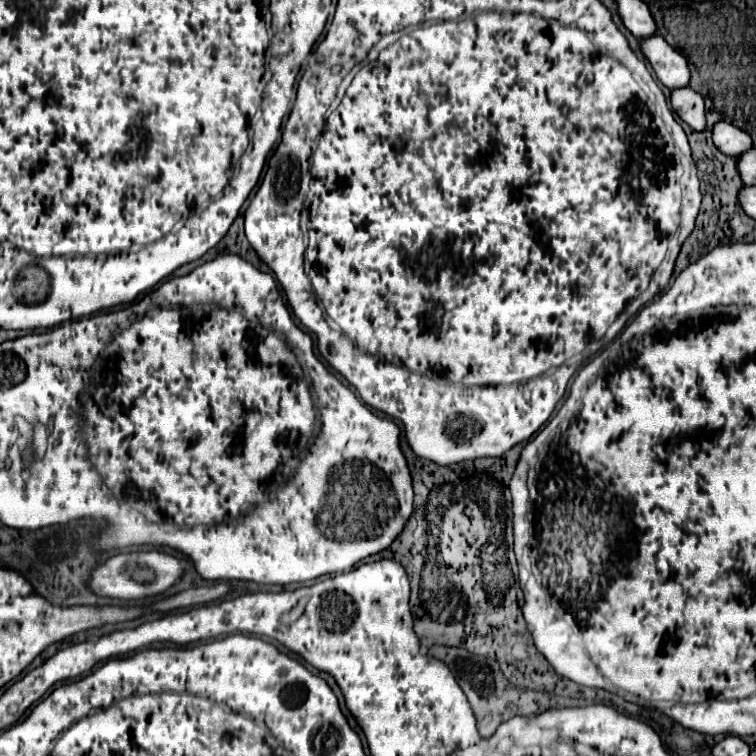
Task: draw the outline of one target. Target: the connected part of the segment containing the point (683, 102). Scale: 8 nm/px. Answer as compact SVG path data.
M684 87L682 91L672 91L672 107L680 115L684 123L688 123L694 131L702 133L706 129L706 111L704 99L700 93Z

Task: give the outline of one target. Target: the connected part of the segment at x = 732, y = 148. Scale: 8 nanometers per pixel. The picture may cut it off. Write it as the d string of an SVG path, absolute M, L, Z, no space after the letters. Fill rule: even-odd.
M722 121L722 123L716 123L714 129L712 129L712 139L714 139L714 145L724 153L724 155L730 155L730 157L738 157L742 153L746 153L748 149L752 149L752 139L748 133L744 133L742 129Z

